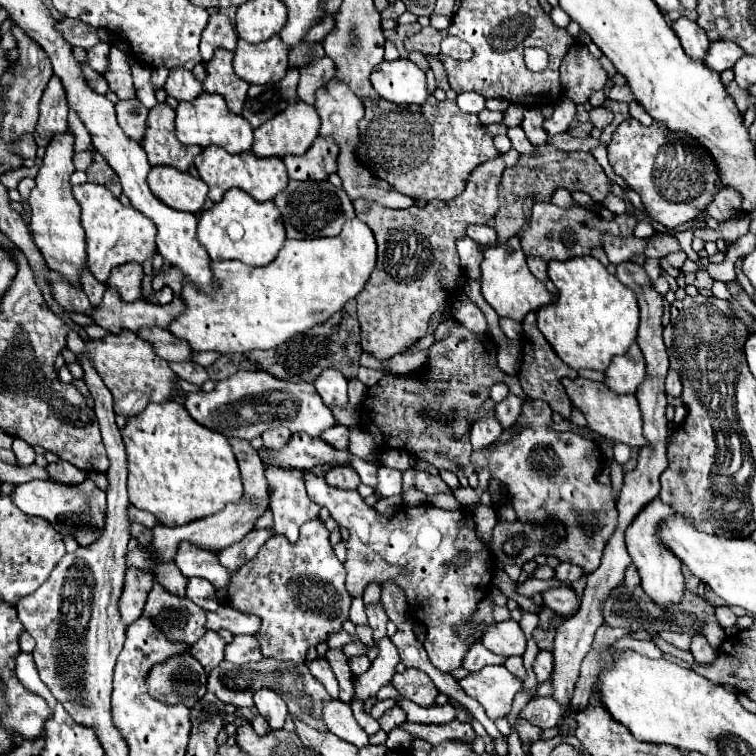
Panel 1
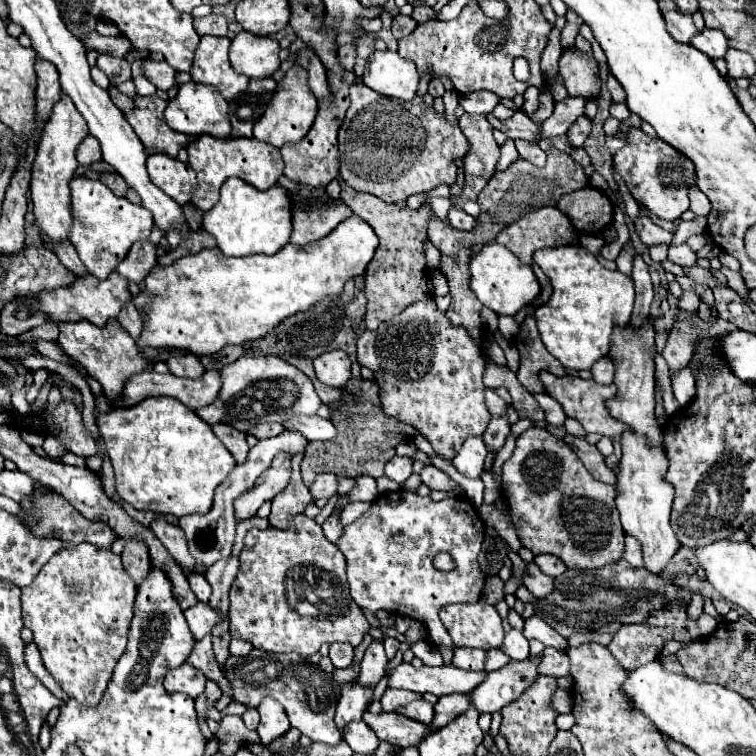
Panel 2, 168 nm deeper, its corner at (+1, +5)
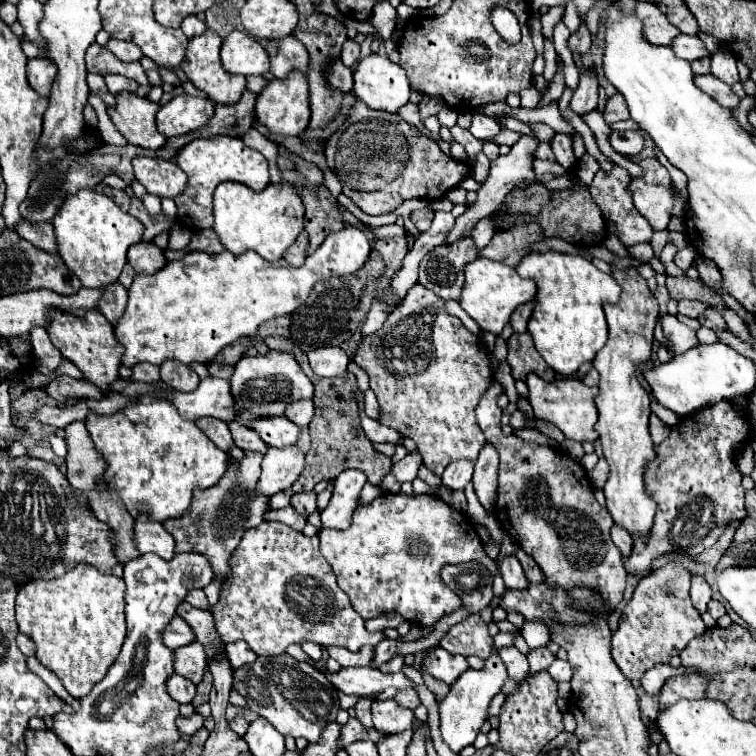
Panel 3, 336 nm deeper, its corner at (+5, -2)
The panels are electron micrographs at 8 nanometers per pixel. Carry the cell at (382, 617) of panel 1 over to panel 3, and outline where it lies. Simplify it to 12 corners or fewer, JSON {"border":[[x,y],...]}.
{"border":[[360,697],[354,705],[356,719],[372,727],[372,699]]}

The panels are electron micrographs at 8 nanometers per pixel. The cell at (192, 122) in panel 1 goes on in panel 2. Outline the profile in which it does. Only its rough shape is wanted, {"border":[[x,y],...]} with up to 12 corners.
{"border":[[188,82],[164,110],[172,130],[228,138],[228,104]]}

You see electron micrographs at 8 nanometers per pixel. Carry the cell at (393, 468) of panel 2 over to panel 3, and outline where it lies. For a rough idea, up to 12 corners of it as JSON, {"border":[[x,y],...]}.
{"border":[[408,453],[392,465],[398,483],[414,481],[422,457]]}

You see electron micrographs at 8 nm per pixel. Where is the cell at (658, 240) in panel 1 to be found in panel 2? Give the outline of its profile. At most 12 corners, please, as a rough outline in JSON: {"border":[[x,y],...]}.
{"border":[[642,210],[634,222],[646,246],[670,244],[672,234],[656,226]]}

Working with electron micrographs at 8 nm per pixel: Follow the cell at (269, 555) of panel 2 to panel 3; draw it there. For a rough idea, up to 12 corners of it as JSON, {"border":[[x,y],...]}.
{"border":[[248,529],[212,607],[224,643],[360,651],[368,633],[320,555]]}

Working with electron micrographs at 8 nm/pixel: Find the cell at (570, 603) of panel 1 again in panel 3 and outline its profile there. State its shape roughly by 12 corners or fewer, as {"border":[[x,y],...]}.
{"border":[[516,557],[500,561],[508,589],[524,591],[530,585]]}

